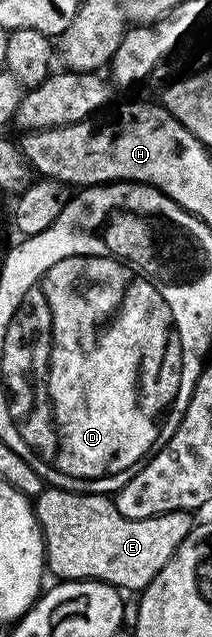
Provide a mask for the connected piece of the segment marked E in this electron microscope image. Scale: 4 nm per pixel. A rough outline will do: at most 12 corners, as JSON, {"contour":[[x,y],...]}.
{"contour":[[48,486],[45,567],[142,592],[193,515],[121,517],[114,498]]}

